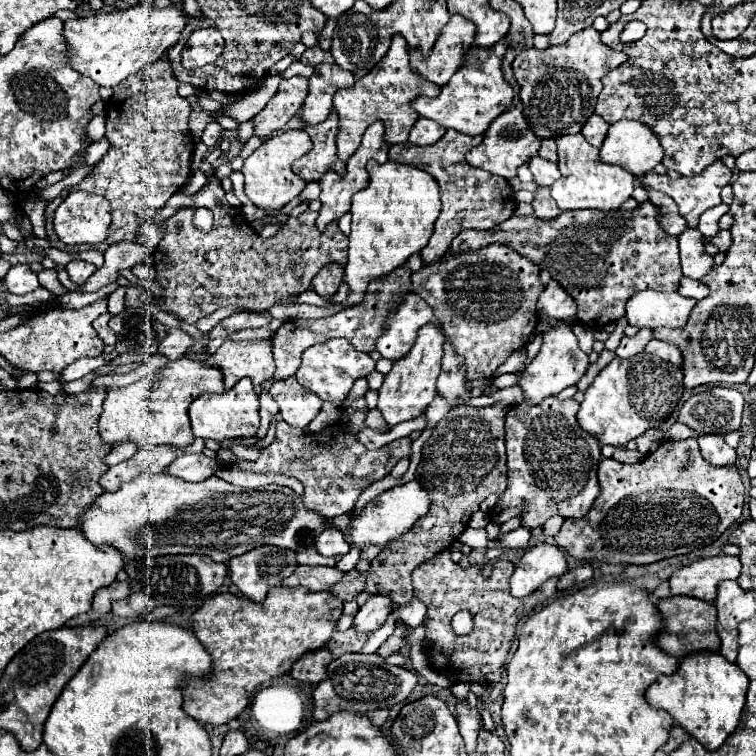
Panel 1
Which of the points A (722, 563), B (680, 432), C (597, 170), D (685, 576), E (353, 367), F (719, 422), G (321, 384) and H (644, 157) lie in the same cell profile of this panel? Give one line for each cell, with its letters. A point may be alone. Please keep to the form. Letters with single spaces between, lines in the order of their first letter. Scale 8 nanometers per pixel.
A D
B
C
E G
F
H

